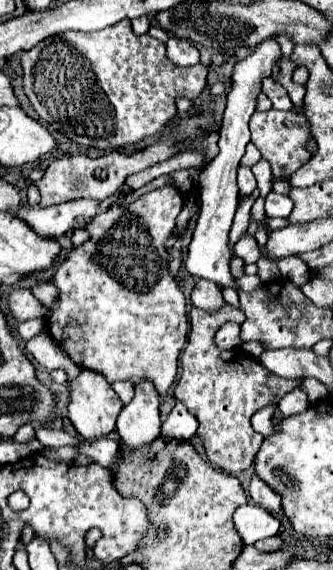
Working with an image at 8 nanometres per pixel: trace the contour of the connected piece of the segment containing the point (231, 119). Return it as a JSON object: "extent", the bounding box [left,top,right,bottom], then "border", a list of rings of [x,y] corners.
{"extent":[184,39,280,289],"border":[[[266,39],[258,45],[258,51],[250,55],[250,59],[242,59],[236,63],[234,73],[232,73],[232,89],[226,95],[226,111],[224,111],[224,121],[220,127],[220,141],[218,141],[218,155],[202,169],[200,173],[200,213],[198,213],[198,223],[194,229],[192,243],[188,247],[188,257],[184,261],[184,267],[190,275],[200,277],[200,279],[210,279],[218,283],[220,287],[234,287],[236,289],[236,279],[230,273],[230,261],[232,261],[232,251],[228,245],[228,233],[232,227],[232,219],[238,207],[238,185],[236,185],[236,171],[240,165],[240,159],[244,155],[244,147],[250,141],[250,131],[248,131],[248,121],[252,113],[256,111],[256,97],[260,93],[260,81],[268,75],[272,75],[272,67],[280,59],[280,47],[276,39]]]}

